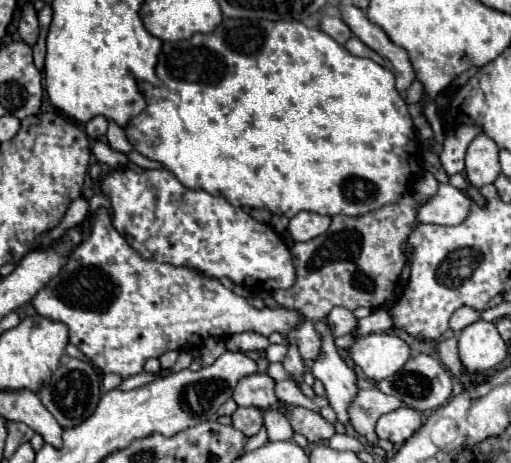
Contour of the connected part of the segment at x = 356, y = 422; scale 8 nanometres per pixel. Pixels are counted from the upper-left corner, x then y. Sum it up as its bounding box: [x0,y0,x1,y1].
[347,389,403,441]

